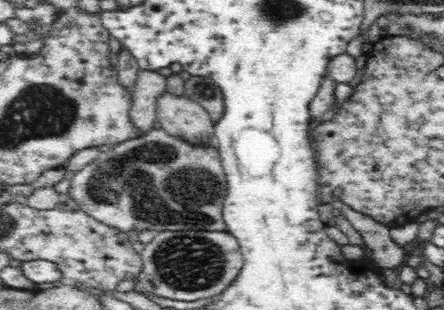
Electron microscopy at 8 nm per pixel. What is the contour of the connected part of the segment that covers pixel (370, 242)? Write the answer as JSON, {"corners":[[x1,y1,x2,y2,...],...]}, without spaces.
{"corners":[[347,205,341,207,345,219,359,231,366,247,371,250,370,259,377,265,393,269,404,262,406,257,403,247,398,246,389,236,389,224,379,223,372,217,359,213]]}

